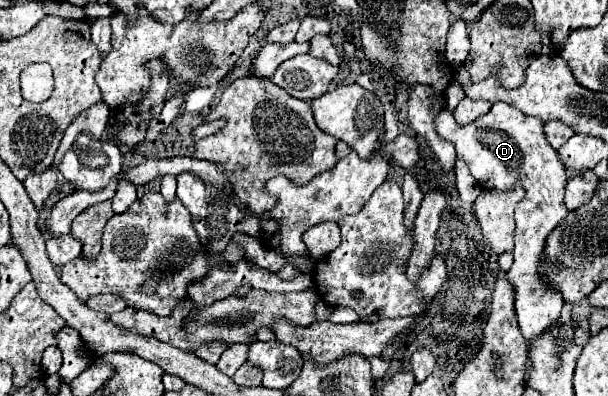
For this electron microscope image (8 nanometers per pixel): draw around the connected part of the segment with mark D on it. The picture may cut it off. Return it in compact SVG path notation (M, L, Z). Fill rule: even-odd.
M505 102L493 104L489 114L477 118L473 124L467 126L457 124L453 114L445 108L441 110L435 122L437 122L437 134L455 144L457 156L469 164L473 178L483 188L511 190L511 186L517 180L521 180L525 186L525 198L517 204L515 210L515 222L517 222L515 250L513 250L515 260L511 270L507 272L507 278L515 286L515 310L529 352L533 338L541 336L553 324L557 324L557 318L563 308L563 298L559 298L559 292L551 290L551 286L547 286L543 278L539 278L537 268L547 234L567 216L564 202L567 170L559 160L557 152L547 142L543 132L543 122L535 116L523 114L517 108L511 108Z

